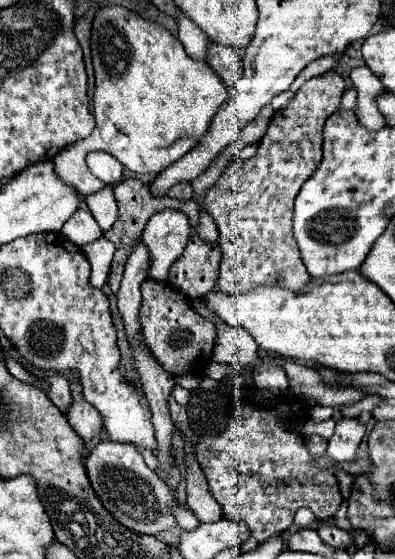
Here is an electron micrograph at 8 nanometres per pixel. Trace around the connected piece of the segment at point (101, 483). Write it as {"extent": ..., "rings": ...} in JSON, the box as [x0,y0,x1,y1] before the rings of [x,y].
{"extent":[84,440,174,536],"rings":[[[102,440],[88,452],[88,456],[84,458],[84,466],[98,500],[122,526],[148,536],[160,534],[174,526],[172,516],[168,512],[172,492],[144,464],[144,458],[140,456],[136,446],[116,444],[114,440]]]}

